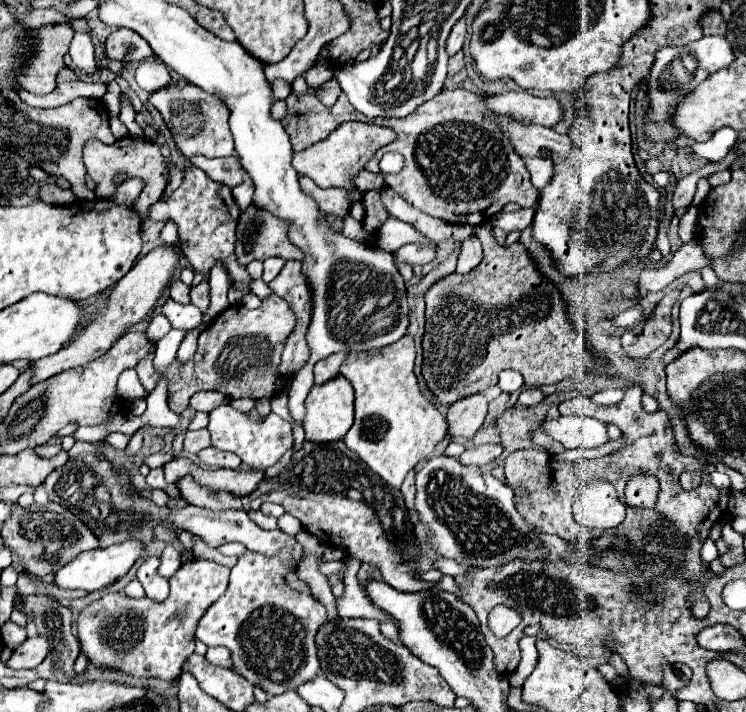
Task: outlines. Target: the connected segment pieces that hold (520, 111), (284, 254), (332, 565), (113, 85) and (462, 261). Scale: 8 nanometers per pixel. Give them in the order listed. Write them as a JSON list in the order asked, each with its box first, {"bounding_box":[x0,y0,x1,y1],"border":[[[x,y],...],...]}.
[{"bounding_box":[487,90,561,128],"border":[[[525,90],[489,96],[487,108],[495,108],[495,112],[509,112],[519,120],[541,124],[547,128],[553,128],[561,120],[561,106],[555,98],[533,96]]]},{"bounding_box":[237,206,303,266],"border":[[[251,206],[239,216],[237,224],[237,262],[247,266],[253,260],[279,256],[283,260],[301,260],[303,254],[287,238],[287,224],[265,210]]]},{"bounding_box":[319,562,345,576],"border":[[[319,562],[319,572],[323,574],[323,576],[333,576],[333,574],[341,574],[345,570],[345,564],[343,562]]]},{"bounding_box":[103,80,121,117],"border":[[[115,80],[108,84],[107,89],[107,93],[103,97],[105,106],[107,107],[111,117],[118,116],[120,112],[119,95],[121,89]]]},{"bounding_box":[457,236,483,274],"border":[[[477,236],[463,240],[459,262],[457,262],[457,272],[461,272],[461,274],[471,272],[481,262],[481,258],[483,258],[483,252],[481,252],[481,242],[477,240]]]}]

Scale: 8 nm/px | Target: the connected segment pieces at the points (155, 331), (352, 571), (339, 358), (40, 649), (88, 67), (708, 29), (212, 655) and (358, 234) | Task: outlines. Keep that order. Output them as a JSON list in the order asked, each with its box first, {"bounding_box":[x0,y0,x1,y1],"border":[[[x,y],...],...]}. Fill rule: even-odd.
[{"bounding_box":[145,314,171,342],"border":[[[157,314],[155,318],[151,318],[151,322],[149,322],[149,326],[147,326],[145,334],[149,336],[149,340],[157,342],[159,338],[163,338],[163,336],[167,334],[167,330],[169,330],[169,328],[171,328],[171,326],[169,326],[169,322]]]},{"bounding_box":[337,556,393,620],"border":[[[349,556],[349,570],[343,578],[343,584],[345,584],[345,590],[343,590],[343,596],[337,598],[337,614],[341,618],[367,618],[382,620],[393,620],[393,617],[382,610],[379,610],[373,604],[371,600],[367,600],[363,588],[359,586],[357,582],[357,570],[361,566],[361,562],[353,556]]]},{"bounding_box":[315,352,345,384],"border":[[[337,352],[337,354],[331,354],[323,360],[319,360],[315,364],[315,384],[325,384],[327,380],[335,378],[339,374],[339,366],[343,364],[345,360],[345,352]]]},{"bounding_box":[7,636,49,670],"border":[[[35,636],[35,638],[27,638],[19,648],[13,650],[11,658],[7,660],[7,666],[11,670],[29,670],[39,666],[49,650],[49,642],[43,636]]]},{"bounding_box":[69,32,97,76],"border":[[[75,32],[75,38],[69,48],[69,56],[73,58],[75,66],[79,70],[83,70],[85,74],[91,74],[91,76],[97,74],[97,64],[95,64],[95,56],[93,56],[93,42],[91,42],[89,34]]]},{"bounding_box":[699,10,727,36],"border":[[[707,10],[699,20],[699,26],[703,28],[703,34],[721,34],[723,36],[725,30],[727,30],[727,24],[725,24],[719,10]]]},{"bounding_box":[205,648,233,668],"border":[[[209,648],[205,658],[211,662],[211,664],[217,664],[217,666],[225,666],[225,668],[231,668],[233,666],[233,660],[231,660],[231,652],[227,648]]]},{"bounding_box":[342,214,374,244],"border":[[[347,214],[347,218],[344,220],[342,234],[350,239],[370,244],[374,240],[374,235],[368,235],[364,232],[360,222],[356,221],[351,214]]]}]

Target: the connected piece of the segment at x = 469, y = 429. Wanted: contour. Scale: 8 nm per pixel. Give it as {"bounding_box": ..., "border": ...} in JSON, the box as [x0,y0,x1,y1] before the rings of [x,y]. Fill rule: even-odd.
{"bounding_box":[447,394,487,440],"border":[[[473,394],[457,400],[447,410],[449,440],[471,438],[483,426],[485,416],[487,416],[487,398],[483,394]]]}

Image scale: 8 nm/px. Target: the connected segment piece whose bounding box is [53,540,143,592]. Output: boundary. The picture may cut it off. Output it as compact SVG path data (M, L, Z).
M127 540L115 546L109 546L105 550L89 550L83 552L81 556L75 556L69 564L65 564L63 568L59 568L55 572L55 586L63 588L63 590L85 590L85 592L95 592L101 588L111 586L113 582L117 582L121 576L125 576L129 572L129 568L135 564L135 560L139 558L139 554L143 552L143 544L137 540Z

